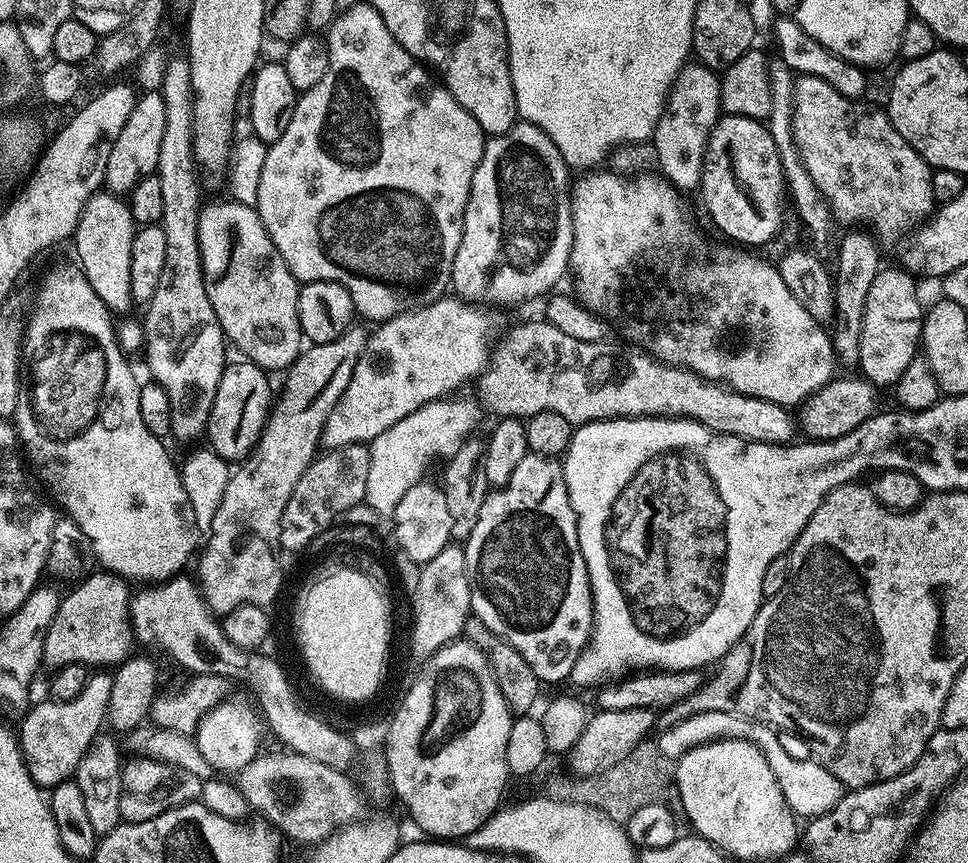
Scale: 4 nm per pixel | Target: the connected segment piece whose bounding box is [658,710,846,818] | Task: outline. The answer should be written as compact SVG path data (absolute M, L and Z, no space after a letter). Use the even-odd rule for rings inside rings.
M706 710L706 714L694 714L686 718L686 722L678 722L674 730L666 730L658 736L661 754L669 756L669 761L672 762L679 760L692 748L721 738L749 740L762 750L766 762L770 762L770 770L774 770L774 778L778 778L778 786L782 786L786 802L797 817L811 818L826 814L844 797L844 785L838 782L838 778L834 778L834 774L830 774L830 770L823 768L815 759L799 760L798 757L791 756L787 746L779 740L781 737L773 729L766 724L757 724L755 720L746 720L739 714L722 714L722 710Z

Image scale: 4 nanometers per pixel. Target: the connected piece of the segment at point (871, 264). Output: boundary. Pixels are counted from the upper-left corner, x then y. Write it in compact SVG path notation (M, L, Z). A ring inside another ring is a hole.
M848 230L840 240L840 249L836 252L836 268L834 264L834 285L836 287L836 315L834 323L830 328L832 338L832 349L836 351L836 359L841 365L860 363L860 343L862 342L862 314L866 310L866 298L870 294L870 285L873 284L874 278L878 278L882 261L880 261L880 248L877 237L871 231L856 232L860 230Z

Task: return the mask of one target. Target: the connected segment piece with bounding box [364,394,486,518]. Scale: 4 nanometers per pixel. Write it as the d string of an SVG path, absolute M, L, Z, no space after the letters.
M464 394L435 400L418 410L414 410L414 414L406 414L406 418L402 418L402 422L394 422L394 426L390 426L390 430L382 430L382 434L378 434L378 438L374 438L370 442L370 474L366 481L364 503L374 510L378 510L381 518L391 517L399 502L405 497L406 492L425 479L424 471L427 470L428 463L435 456L441 456L441 458L452 456L460 449L462 442L469 440L479 429L476 427L483 422L484 416L486 417L483 403L479 399L467 400L466 397L460 395Z

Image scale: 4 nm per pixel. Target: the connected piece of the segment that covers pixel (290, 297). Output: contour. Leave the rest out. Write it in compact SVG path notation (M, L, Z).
M233 200L225 201L205 203L199 214L197 238L207 297L223 328L225 339L231 345L233 343L245 355L245 359L267 372L285 371L291 367L304 346L303 332L297 318L299 281L290 274L285 259L262 226L255 207Z

